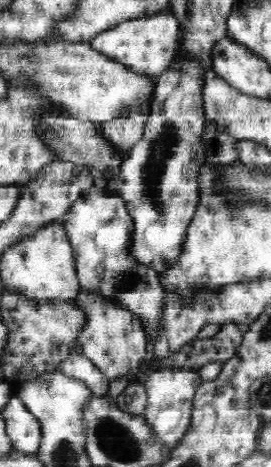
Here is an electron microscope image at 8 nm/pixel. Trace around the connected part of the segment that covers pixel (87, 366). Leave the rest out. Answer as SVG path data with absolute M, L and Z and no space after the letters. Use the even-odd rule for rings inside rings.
M73 352L56 369L64 372L66 376L73 376L75 379L84 380L84 383L89 388L92 388L94 397L108 395L110 379L104 373L101 373L101 370L93 364L93 360Z

